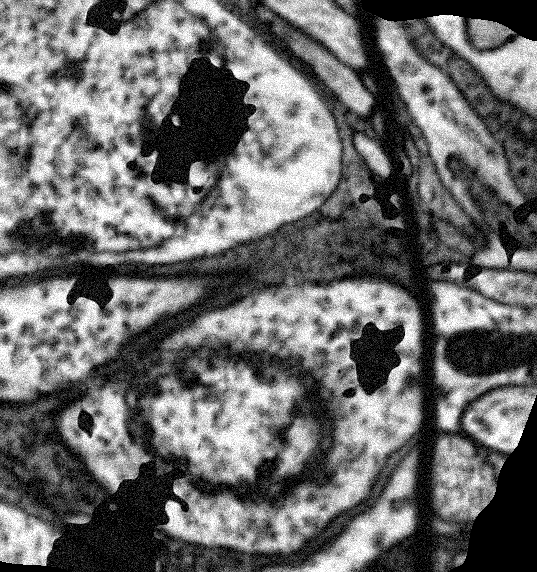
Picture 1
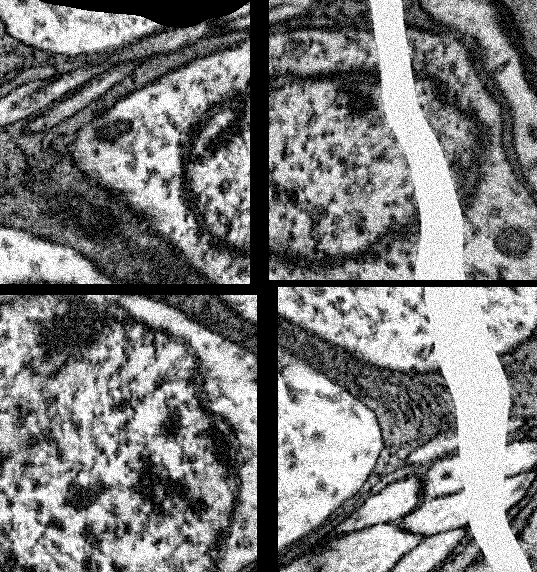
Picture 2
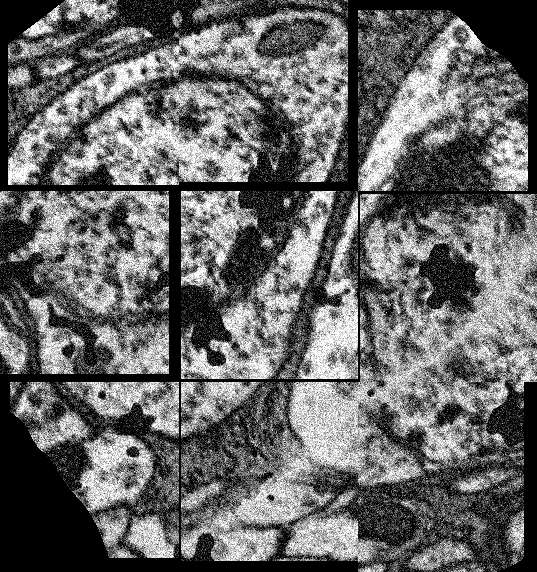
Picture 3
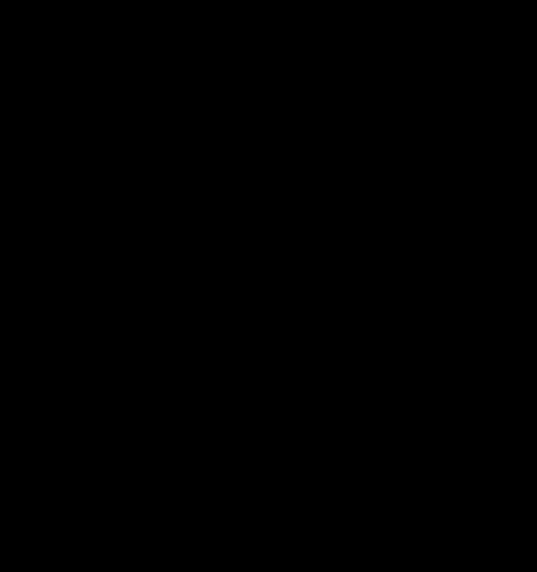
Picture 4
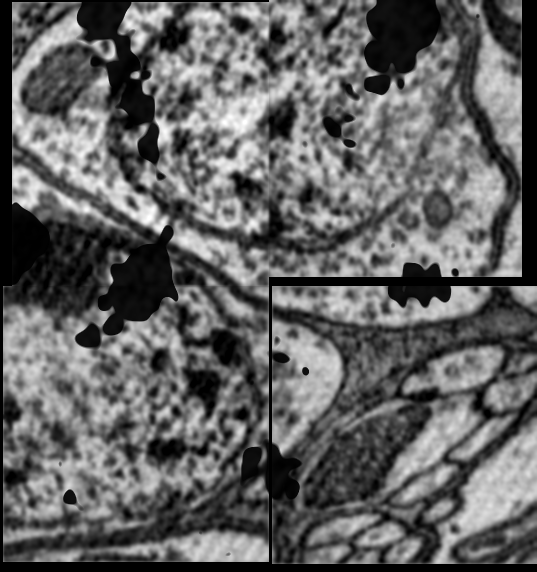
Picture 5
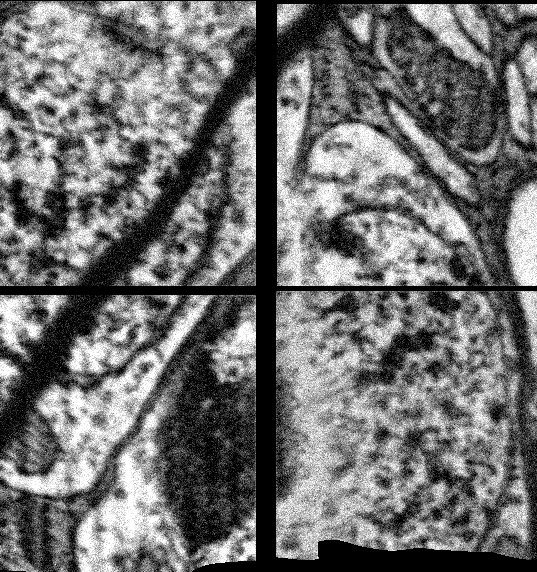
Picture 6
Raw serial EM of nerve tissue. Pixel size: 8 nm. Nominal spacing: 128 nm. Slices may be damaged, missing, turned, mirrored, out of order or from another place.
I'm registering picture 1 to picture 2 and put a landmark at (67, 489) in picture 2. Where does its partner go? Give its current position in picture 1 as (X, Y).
(58, 75)

